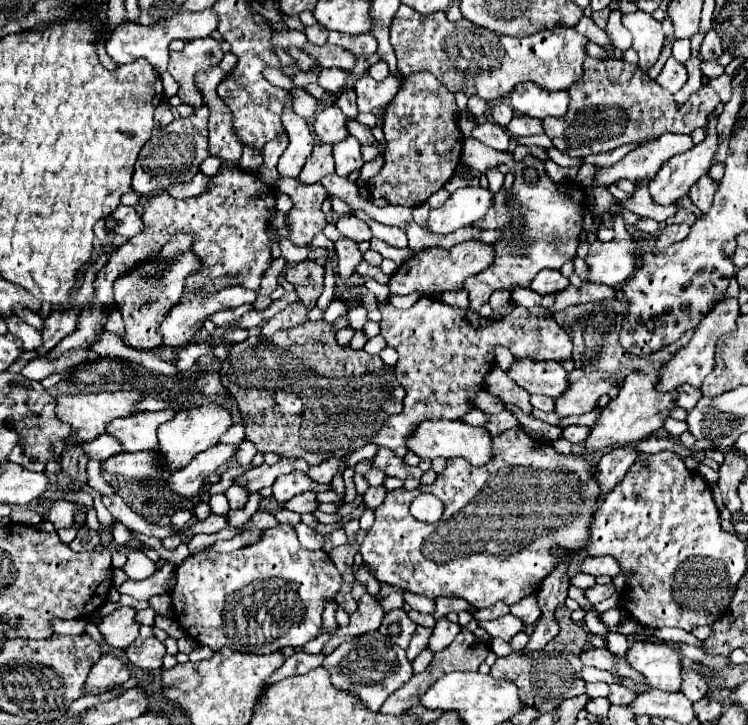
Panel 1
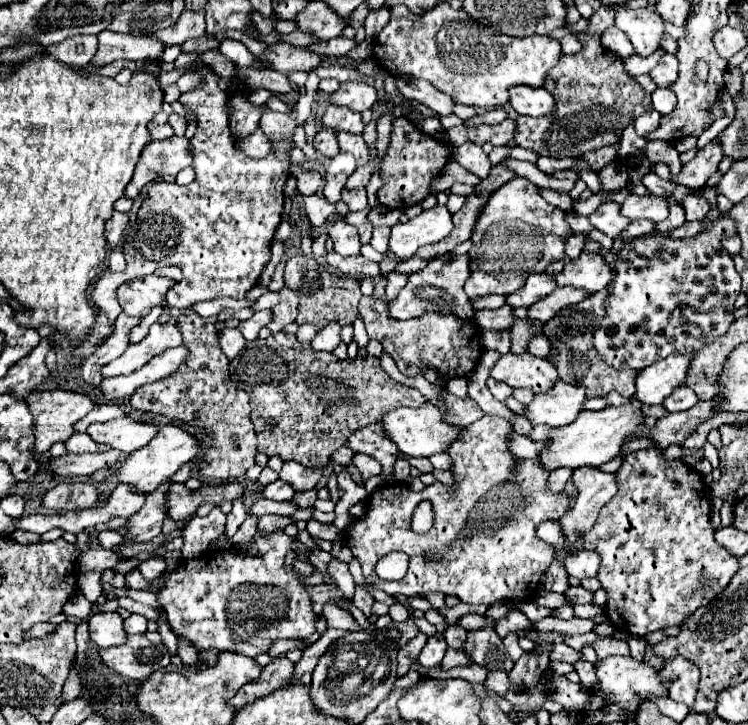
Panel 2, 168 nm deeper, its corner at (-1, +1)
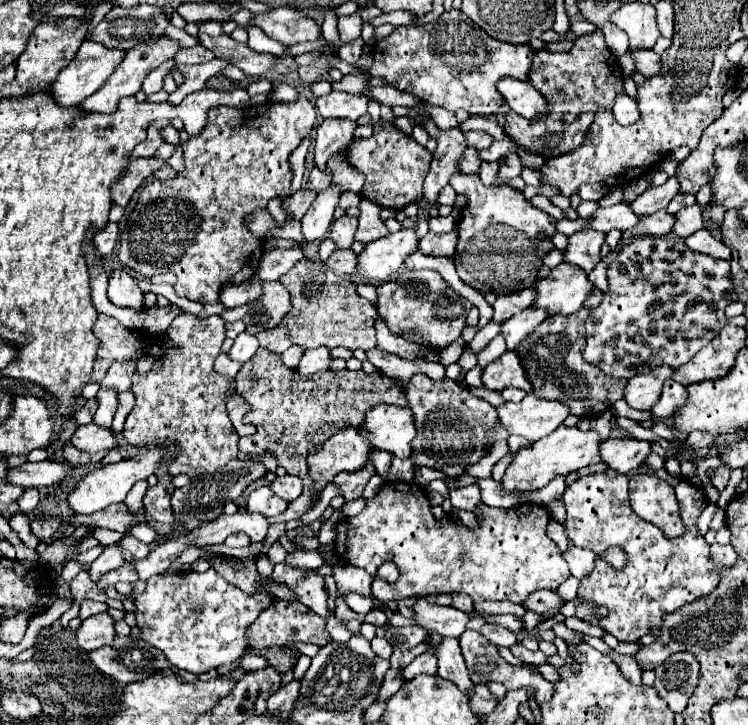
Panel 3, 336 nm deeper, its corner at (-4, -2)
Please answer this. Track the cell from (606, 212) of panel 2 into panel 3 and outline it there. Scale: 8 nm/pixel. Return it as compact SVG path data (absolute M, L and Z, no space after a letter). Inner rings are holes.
M582 229L570 237L570 245L564 251L564 261L580 265L586 273L594 269L600 259L600 247L606 239L606 233L596 229Z

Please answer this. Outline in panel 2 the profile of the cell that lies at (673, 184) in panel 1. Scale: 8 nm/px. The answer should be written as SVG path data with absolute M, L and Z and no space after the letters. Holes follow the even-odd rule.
M627 196L621 204L621 214L629 220L651 220L651 222L661 222L667 218L667 200L661 196Z

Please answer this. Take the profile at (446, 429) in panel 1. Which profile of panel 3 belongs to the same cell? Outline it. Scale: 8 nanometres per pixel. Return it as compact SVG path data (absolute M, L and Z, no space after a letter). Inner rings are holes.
M376 405L366 413L362 429L370 431L372 445L376 449L390 451L394 457L410 457L412 441L416 437L414 415L408 407L396 405Z

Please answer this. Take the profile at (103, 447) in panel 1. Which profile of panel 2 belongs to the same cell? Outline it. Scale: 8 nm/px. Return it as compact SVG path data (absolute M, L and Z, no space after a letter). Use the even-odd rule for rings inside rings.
M73 434L67 442L65 448L69 452L99 452L103 446L99 446L95 440L91 440L89 434Z

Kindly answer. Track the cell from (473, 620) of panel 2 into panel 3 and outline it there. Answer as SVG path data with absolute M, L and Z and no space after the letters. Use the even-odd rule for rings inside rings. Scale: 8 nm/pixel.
M418 599L414 605L416 617L414 621L426 631L436 631L444 637L460 637L472 619L472 613L464 613L454 607L430 605L426 599Z

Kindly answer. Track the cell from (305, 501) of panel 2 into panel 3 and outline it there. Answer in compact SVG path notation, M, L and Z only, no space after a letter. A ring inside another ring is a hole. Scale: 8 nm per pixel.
M260 347L252 359L248 359L236 375L236 393L242 395L250 405L252 413L248 415L248 423L256 425L256 433L240 439L240 451L246 455L270 451L278 465L284 467L290 475L298 475L304 481L302 495L292 501L282 515L268 518L270 525L276 522L288 522L290 519L300 519L304 513L316 507L320 497L314 497L312 477L308 469L308 453L312 447L324 445L332 433L348 425L360 425L368 409L380 403L408 407L408 399L404 389L386 377L380 371L366 375L360 371L320 371L316 375L300 375L296 369L284 367L278 353ZM332 373L332 375L330 375ZM336 389L338 393L330 393Z

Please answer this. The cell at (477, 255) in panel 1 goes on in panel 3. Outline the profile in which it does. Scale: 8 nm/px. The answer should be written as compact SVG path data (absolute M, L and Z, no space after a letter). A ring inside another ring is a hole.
M402 269L400 275L402 279L396 279L396 281L392 279L378 285L378 311L386 319L390 331L398 335L398 329L408 331L416 327L424 337L424 345L432 345L436 349L444 349L452 341L456 341L466 325L466 315L472 303L468 303L458 293L454 293L436 271ZM454 303L460 303L460 307L454 307Z

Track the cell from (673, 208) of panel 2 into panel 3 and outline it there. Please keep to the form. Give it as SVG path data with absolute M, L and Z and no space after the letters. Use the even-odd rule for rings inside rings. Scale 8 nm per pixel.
M660 209L648 217L642 217L638 229L650 237L664 237L672 233L674 225L676 225L676 215L668 213L666 209Z

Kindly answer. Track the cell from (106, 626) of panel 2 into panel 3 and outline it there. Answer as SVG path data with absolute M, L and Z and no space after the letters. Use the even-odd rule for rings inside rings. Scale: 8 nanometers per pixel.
M108 613L92 615L82 621L80 629L76 631L78 645L84 651L94 651L104 645L112 645L116 631L114 631L114 619Z

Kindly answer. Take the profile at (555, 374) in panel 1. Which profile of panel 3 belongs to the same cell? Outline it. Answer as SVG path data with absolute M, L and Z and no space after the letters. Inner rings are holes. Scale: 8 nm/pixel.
M506 351L500 359L486 365L482 373L482 381L488 389L494 391L502 391L506 387L518 387L524 391L534 389L516 351Z

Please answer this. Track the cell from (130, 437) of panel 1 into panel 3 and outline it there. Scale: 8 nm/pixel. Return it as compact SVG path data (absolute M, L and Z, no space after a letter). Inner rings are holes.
M94 423L78 427L74 431L70 443L76 445L78 449L88 451L88 453L96 453L96 451L102 451L102 449L116 449L116 447L120 447L118 437L108 427L100 427L100 425L94 425Z

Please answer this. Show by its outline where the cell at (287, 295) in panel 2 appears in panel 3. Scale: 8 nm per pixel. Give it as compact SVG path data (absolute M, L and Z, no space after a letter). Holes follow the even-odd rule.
M262 281L262 297L260 301L260 311L254 317L254 313L248 313L242 321L246 325L246 331L256 335L258 331L266 329L266 327L276 327L290 311L292 311L292 301L290 301L290 293L288 289L284 289L284 285L280 281ZM256 319L256 323L254 323Z

